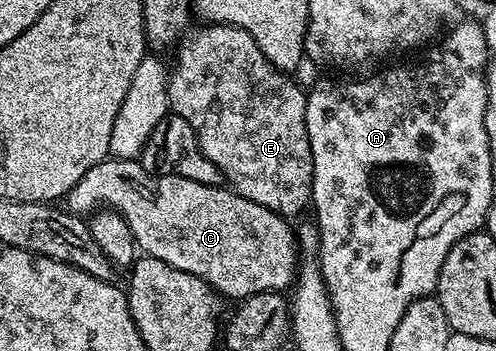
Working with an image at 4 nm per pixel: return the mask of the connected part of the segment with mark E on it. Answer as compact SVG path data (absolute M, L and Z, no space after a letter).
M215 24L197 25L197 30L192 30L180 42L180 47L176 50L176 67L172 66L168 76L168 105L171 113L182 116L186 124L196 128L196 139L200 141L202 152L220 170L221 175L228 178L227 185L235 190L237 194L246 196L254 200L254 204L262 204L270 208L276 214L293 216L300 214L305 209L309 209L312 200L312 173L314 164L312 163L312 153L310 152L310 140L306 130L306 94L298 83L292 79L285 71L279 70L274 64L266 60L266 56L258 48L258 44L246 31L237 26L217 26Z

